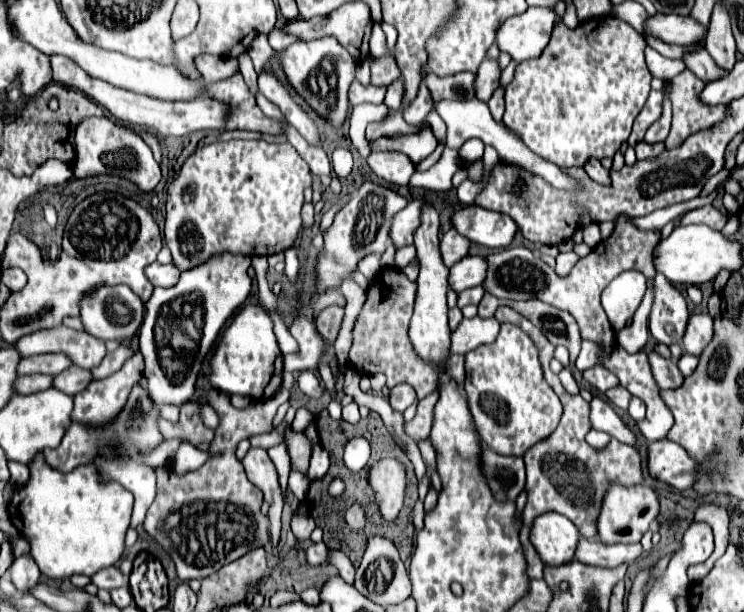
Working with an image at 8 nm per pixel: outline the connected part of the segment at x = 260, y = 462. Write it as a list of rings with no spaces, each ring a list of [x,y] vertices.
[[[251,447],[243,457],[243,467],[251,483],[255,483],[269,503],[269,523],[271,523],[271,545],[277,547],[279,533],[281,533],[281,509],[283,509],[283,495],[277,481],[277,471],[273,461],[269,459],[265,449]]]

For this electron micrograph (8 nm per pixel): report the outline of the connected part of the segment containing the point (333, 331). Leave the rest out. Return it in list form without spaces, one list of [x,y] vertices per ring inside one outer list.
[[[331,305],[327,309],[323,309],[317,317],[317,329],[319,333],[327,339],[327,341],[335,341],[337,339],[337,333],[339,333],[339,327],[341,327],[341,321],[343,321],[343,307],[339,305]]]

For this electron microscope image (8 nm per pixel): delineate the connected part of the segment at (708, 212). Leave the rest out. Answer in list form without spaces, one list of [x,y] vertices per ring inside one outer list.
[[[703,205],[703,207],[699,207],[699,209],[687,211],[687,213],[681,217],[681,225],[691,225],[691,223],[705,223],[705,225],[721,231],[723,225],[727,223],[727,215],[719,213],[713,205]]]

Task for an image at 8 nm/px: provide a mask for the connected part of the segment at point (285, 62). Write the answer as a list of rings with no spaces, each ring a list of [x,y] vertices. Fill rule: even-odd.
[[[267,35],[257,37],[257,41],[249,47],[249,57],[253,61],[253,67],[257,73],[263,71],[263,67],[269,61],[279,61],[281,69],[289,81],[289,85],[299,93],[299,97],[305,99],[305,103],[321,117],[325,117],[333,125],[333,117],[347,117],[349,115],[349,101],[347,101],[347,89],[351,81],[355,79],[355,59],[341,49],[337,39],[333,37],[321,37],[313,41],[297,41],[283,51],[273,51],[267,43]]]

